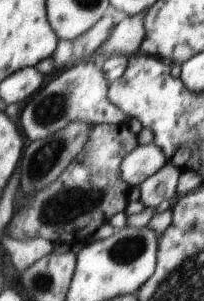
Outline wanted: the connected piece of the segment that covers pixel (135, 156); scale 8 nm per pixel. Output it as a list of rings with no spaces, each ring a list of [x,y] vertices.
[[[149,142],[138,145],[122,162],[124,180],[132,187],[137,187],[142,180],[152,176],[166,164],[166,156],[156,144]]]

